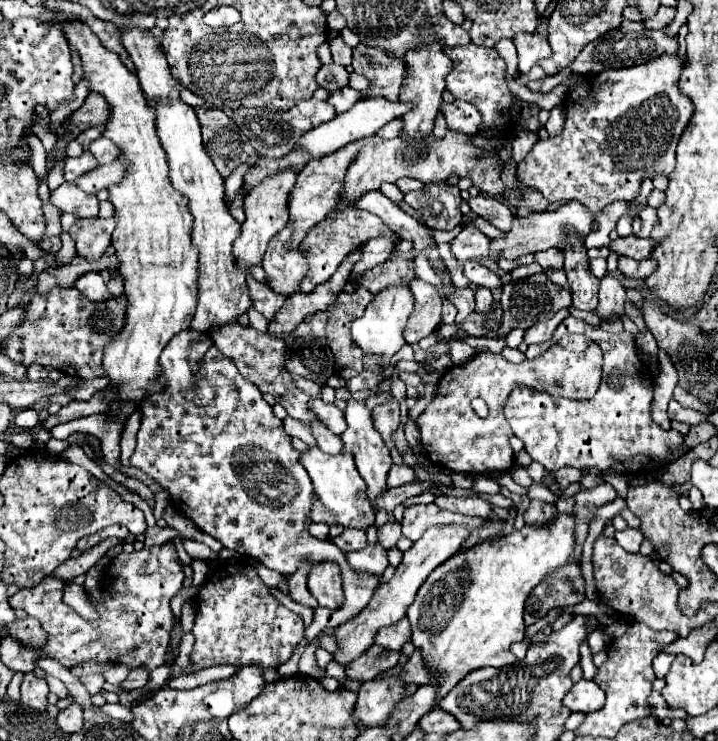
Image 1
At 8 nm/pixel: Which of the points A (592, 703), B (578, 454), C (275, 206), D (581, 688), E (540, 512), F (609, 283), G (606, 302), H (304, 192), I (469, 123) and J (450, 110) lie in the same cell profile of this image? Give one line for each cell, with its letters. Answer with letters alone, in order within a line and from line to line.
A D
B
C
E
F G
H
I J

